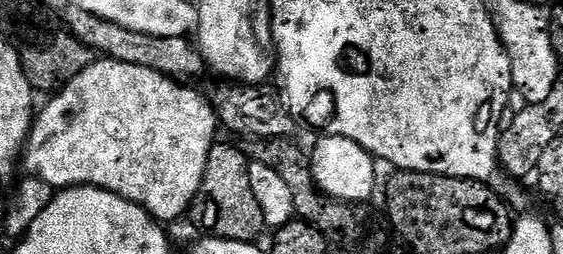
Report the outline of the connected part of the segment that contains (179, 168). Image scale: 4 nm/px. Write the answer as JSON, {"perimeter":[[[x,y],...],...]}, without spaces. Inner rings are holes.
{"perimeter":[[[111,58],[91,61],[80,76],[76,76],[68,85],[53,95],[54,98],[46,107],[37,111],[34,119],[34,126],[30,129],[30,137],[26,140],[26,149],[20,159],[21,165],[26,166],[27,175],[46,181],[55,188],[65,188],[68,186],[99,186],[101,190],[107,190],[113,194],[119,194],[121,198],[126,198],[129,202],[134,202],[137,206],[142,206],[159,223],[174,222],[178,217],[185,215],[190,206],[194,203],[196,192],[200,192],[200,184],[204,180],[204,168],[208,164],[208,152],[214,147],[216,135],[220,130],[218,116],[210,105],[207,95],[197,94],[195,87],[190,84],[175,82],[174,79],[156,72],[152,68],[144,68],[136,64],[124,64]]]}

